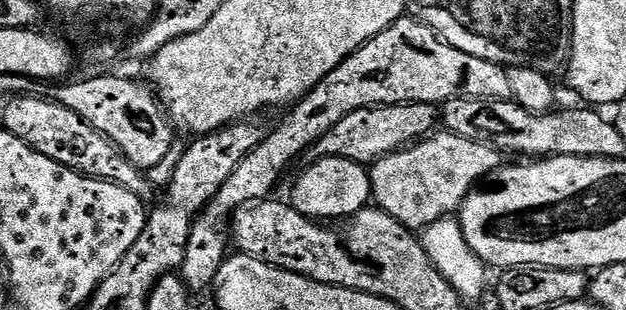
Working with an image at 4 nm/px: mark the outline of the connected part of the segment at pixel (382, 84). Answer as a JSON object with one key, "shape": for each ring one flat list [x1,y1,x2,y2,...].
{"shape":[[414,16,398,18,389,28,385,28,385,32,373,36,373,40,354,50,340,66,333,68,333,72,329,72,329,76,325,76,322,82,317,83,304,98,300,98,290,107,291,115,276,130,272,129,263,139,263,143,256,150,251,150,249,156,245,156,245,160,241,160,241,164,237,164,237,172,233,172,233,176,229,176,229,180,221,184,221,192,217,192,214,200,191,223,187,259,181,267,181,277,186,282,188,291,196,292,195,290,203,290,206,286,207,289,214,287,215,277,221,264,229,256,229,243,232,241,231,223,227,217,234,215,235,211,240,210,242,206,270,199,271,189,278,184,279,177,290,168,291,161,298,154,306,155,311,145,321,140,321,136,325,136,325,132,329,132,329,128,333,128,337,120,345,120,349,112,357,112,361,108,370,106,392,106,398,102,442,104,450,102,453,98,510,99,511,84,507,70,495,62,481,60,477,56,469,56,469,52,461,52,453,48,433,27,426,26]]}

